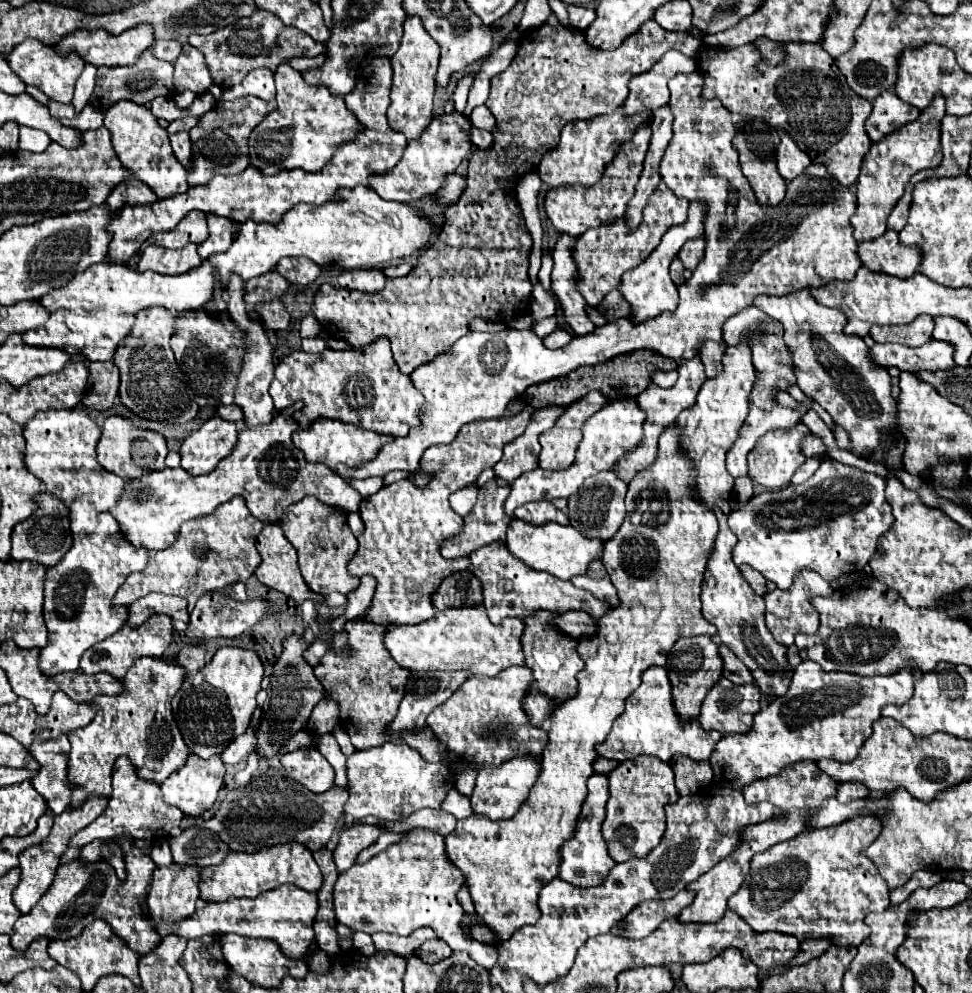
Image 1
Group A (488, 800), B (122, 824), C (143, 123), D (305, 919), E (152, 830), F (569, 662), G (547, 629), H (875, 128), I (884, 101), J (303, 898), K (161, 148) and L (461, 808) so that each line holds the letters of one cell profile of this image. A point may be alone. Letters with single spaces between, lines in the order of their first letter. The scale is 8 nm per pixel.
A
B E
C K
D J
F G
H I
L

